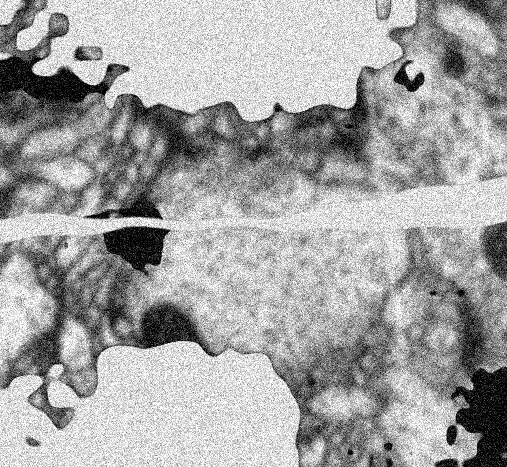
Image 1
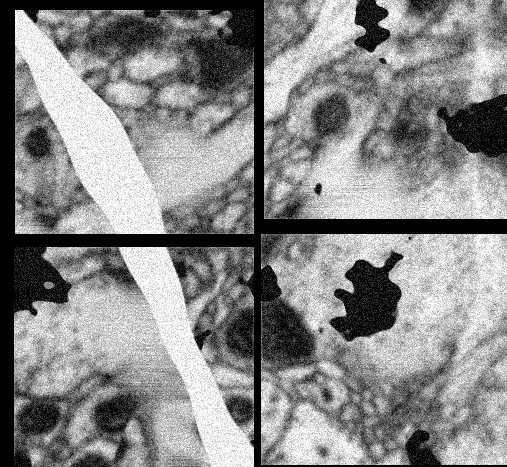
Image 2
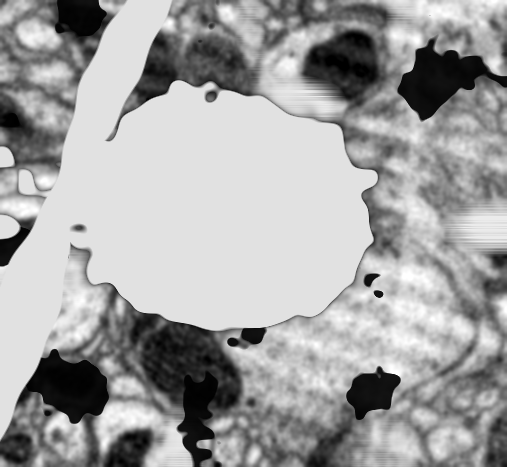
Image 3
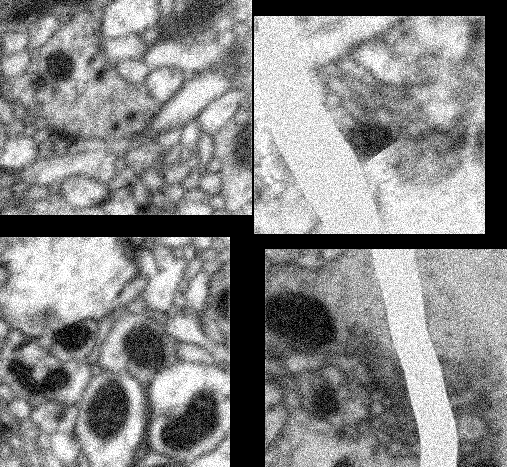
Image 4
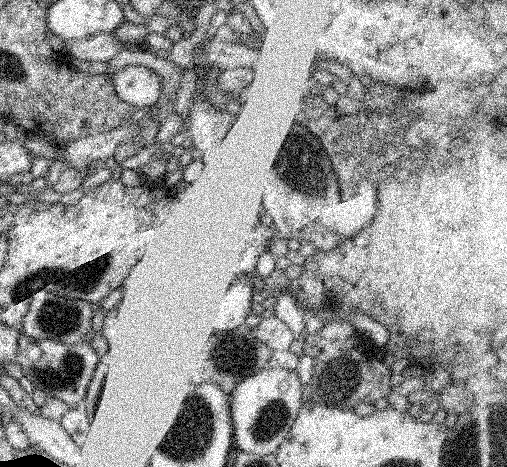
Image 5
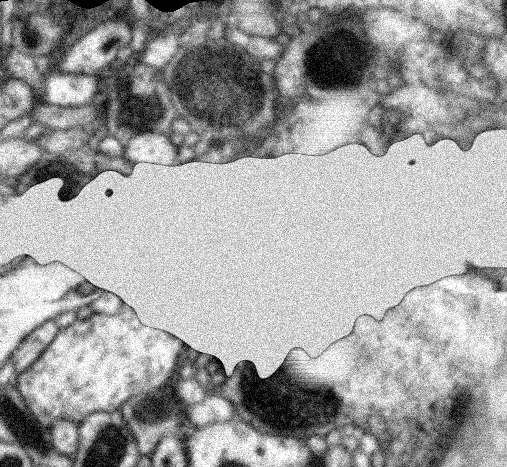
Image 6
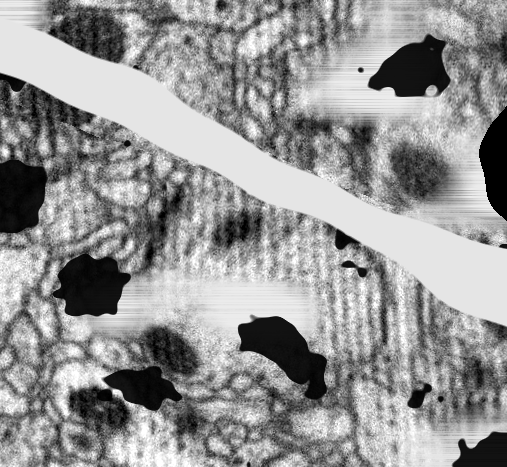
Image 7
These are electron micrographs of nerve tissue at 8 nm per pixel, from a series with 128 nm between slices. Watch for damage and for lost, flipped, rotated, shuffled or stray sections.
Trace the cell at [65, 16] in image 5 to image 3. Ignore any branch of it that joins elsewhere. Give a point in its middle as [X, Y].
[34, 33]

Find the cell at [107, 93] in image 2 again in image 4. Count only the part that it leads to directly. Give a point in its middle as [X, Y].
[132, 47]

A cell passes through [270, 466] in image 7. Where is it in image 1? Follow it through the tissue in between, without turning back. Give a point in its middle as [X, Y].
[308, 455]

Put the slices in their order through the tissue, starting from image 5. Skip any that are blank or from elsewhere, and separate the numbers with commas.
5, 4, 2, 3, 6, 1, 7

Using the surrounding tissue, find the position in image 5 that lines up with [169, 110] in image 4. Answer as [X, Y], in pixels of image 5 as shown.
[142, 107]

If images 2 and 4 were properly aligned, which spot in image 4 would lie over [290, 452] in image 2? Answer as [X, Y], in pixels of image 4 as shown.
[286, 462]

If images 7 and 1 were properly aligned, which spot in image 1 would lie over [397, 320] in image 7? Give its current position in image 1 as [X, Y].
[388, 275]

